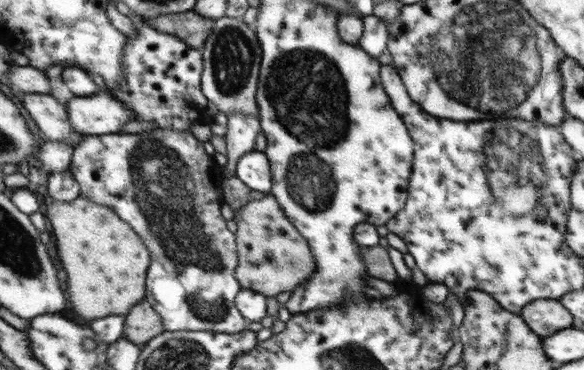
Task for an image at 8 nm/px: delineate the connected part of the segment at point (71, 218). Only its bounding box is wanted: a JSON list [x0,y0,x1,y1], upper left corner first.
[44,195,163,347]

